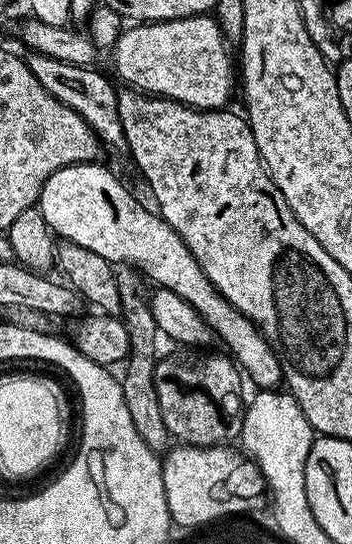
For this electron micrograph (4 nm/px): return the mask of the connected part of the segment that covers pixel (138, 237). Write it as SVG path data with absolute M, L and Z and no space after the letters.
M95 161L68 165L64 169L52 173L52 177L48 177L36 206L42 212L44 221L49 225L51 232L59 240L75 243L84 249L92 249L92 253L100 253L100 257L104 257L111 265L129 265L145 276L154 287L172 289L172 293L176 293L176 297L184 297L184 301L188 301L188 305L192 305L192 309L196 309L196 313L200 313L204 317L204 321L209 323L211 332L217 338L219 335L226 342L225 350L229 352L249 382L251 379L258 389L277 388L283 382L282 366L277 353L272 349L270 342L260 333L257 325L248 317L244 317L244 313L240 313L240 309L233 307L218 292L216 285L212 285L212 281L208 281L208 277L200 269L200 261L196 261L196 257L192 257L192 253L188 249L188 245L184 245L180 233L176 233L176 229L172 229L172 225L164 222L161 215L153 210L145 211L134 200L133 193L108 168L101 167L100 164L101 162Z

